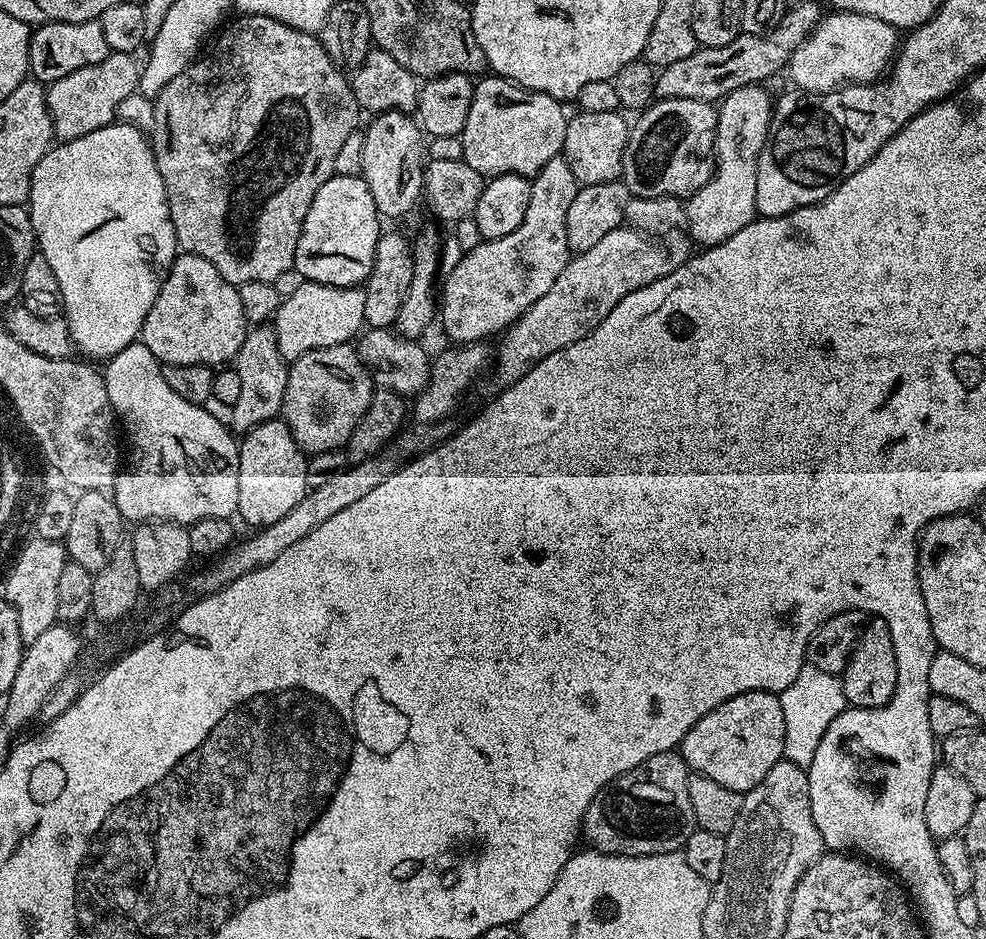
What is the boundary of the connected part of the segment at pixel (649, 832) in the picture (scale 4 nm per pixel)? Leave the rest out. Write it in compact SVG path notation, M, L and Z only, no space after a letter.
M676 750L652 756L634 766L634 770L622 774L600 791L586 810L582 836L585 841L588 839L587 847L611 856L653 856L681 851L686 838L697 829L694 806L690 806L689 775L688 763Z

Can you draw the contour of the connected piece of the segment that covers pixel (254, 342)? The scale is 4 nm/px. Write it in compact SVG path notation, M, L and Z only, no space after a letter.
M253 327L238 350L234 367L239 380L242 382L242 387L238 402L231 405L231 427L237 433L243 434L249 432L251 428L257 428L262 422L277 419L284 407L286 378L290 364L278 350L275 327Z

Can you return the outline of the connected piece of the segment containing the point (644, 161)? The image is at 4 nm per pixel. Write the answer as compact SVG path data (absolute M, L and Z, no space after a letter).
M694 98L657 99L641 111L635 117L636 124L634 120L631 125L626 150L622 154L620 174L629 193L642 198L687 198L702 186L706 186L716 168L716 114L717 109L709 101Z

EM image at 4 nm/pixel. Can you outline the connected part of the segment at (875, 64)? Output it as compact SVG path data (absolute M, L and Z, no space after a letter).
M833 11L828 15L794 50L786 69L796 83L793 85L802 92L830 92L845 84L871 84L881 79L896 59L898 30L882 18L866 14Z

